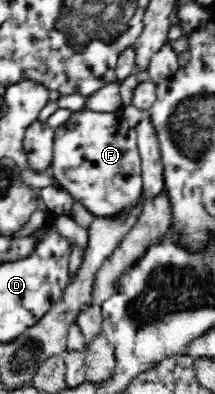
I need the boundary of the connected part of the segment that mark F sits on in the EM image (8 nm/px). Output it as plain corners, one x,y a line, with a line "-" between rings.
82,109
54,129
52,169
61,187
66,188
80,205
84,205
96,218
117,218
136,209
143,195
141,155
137,144
137,131
130,126
120,112
104,113

